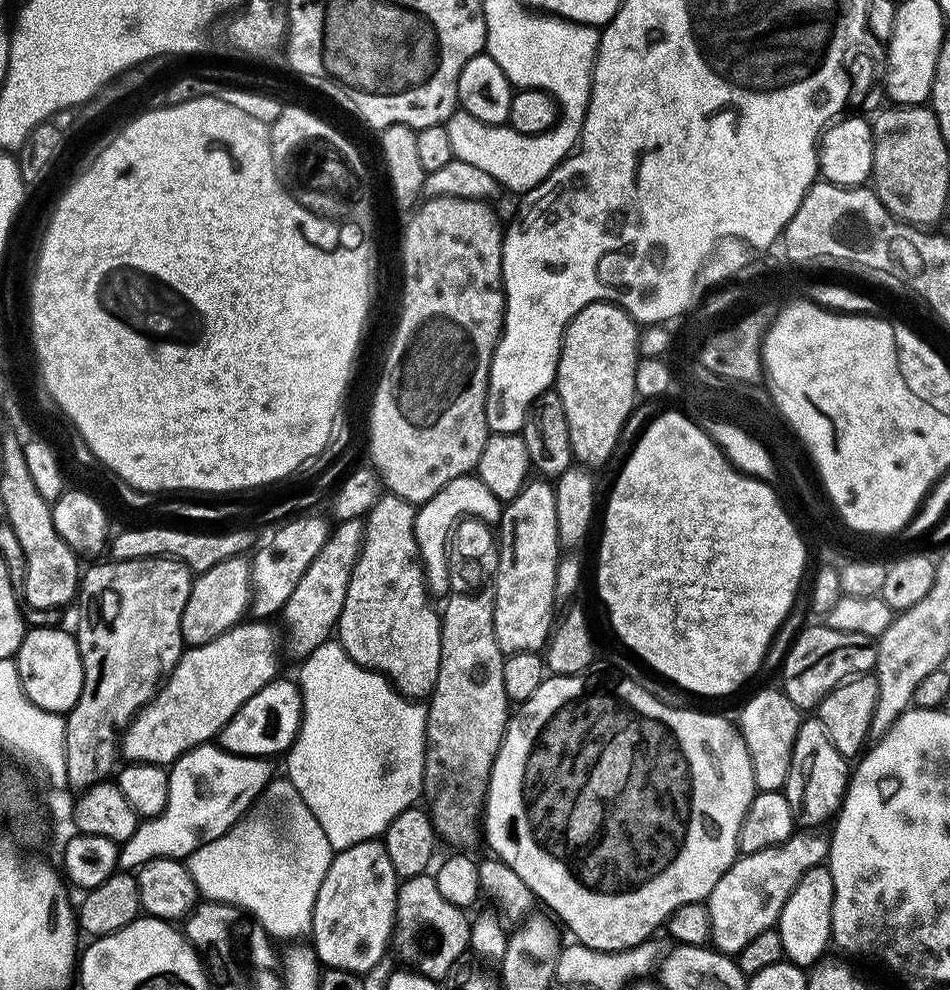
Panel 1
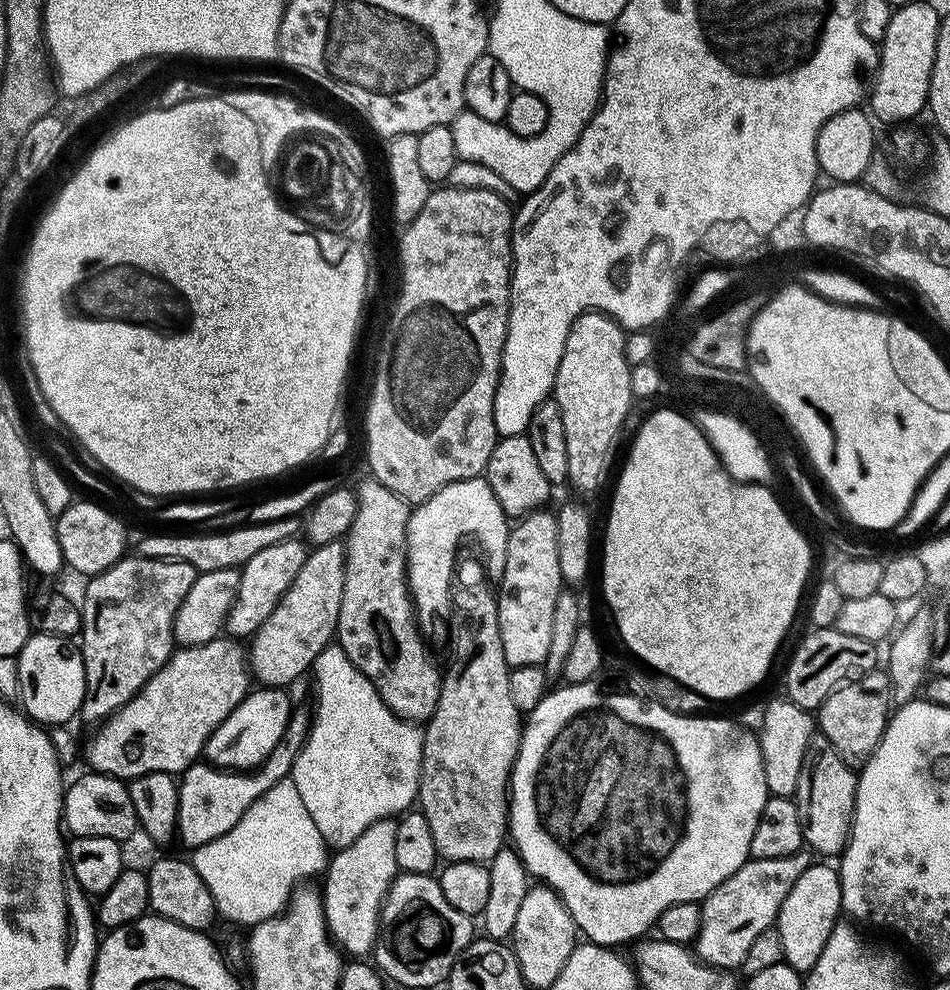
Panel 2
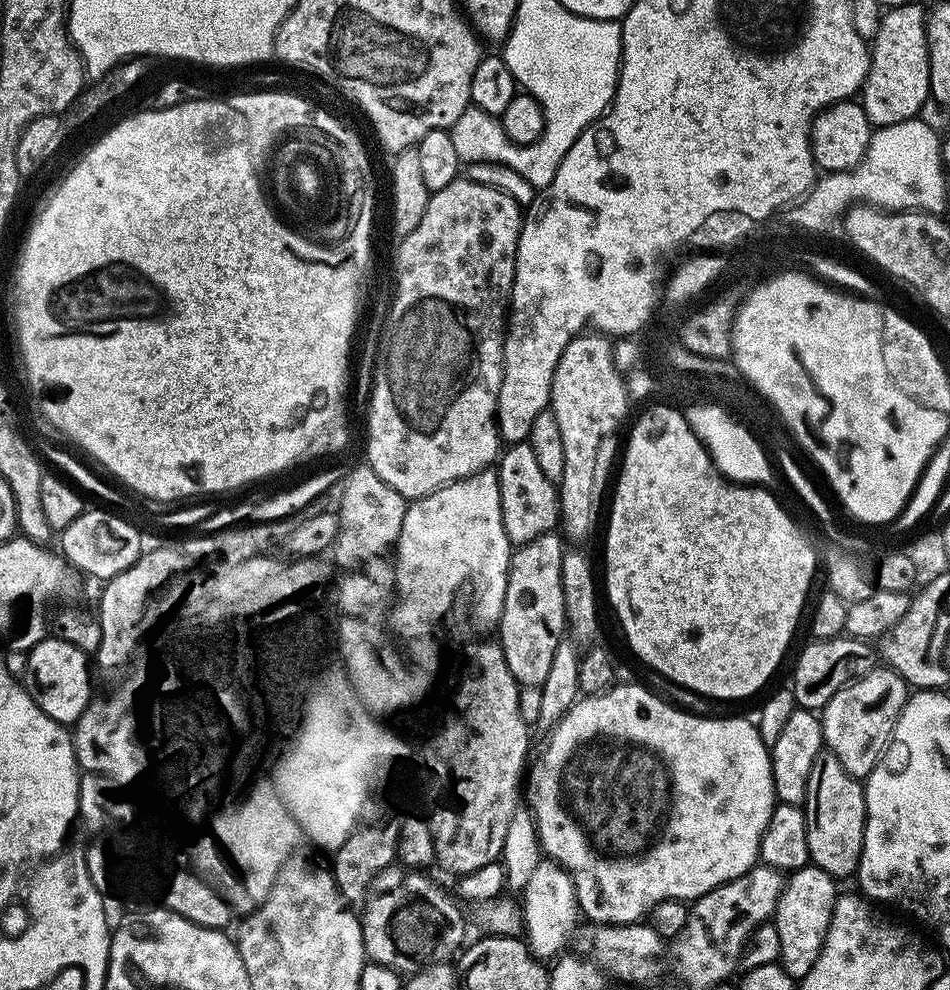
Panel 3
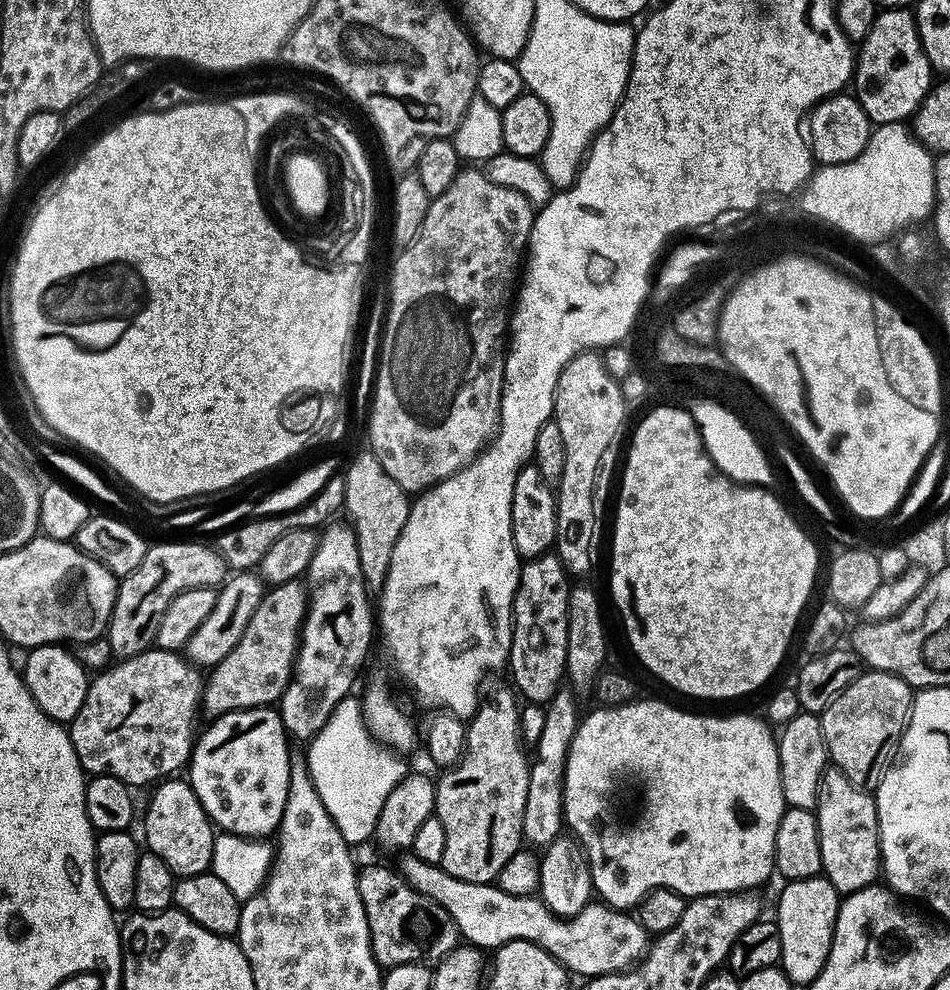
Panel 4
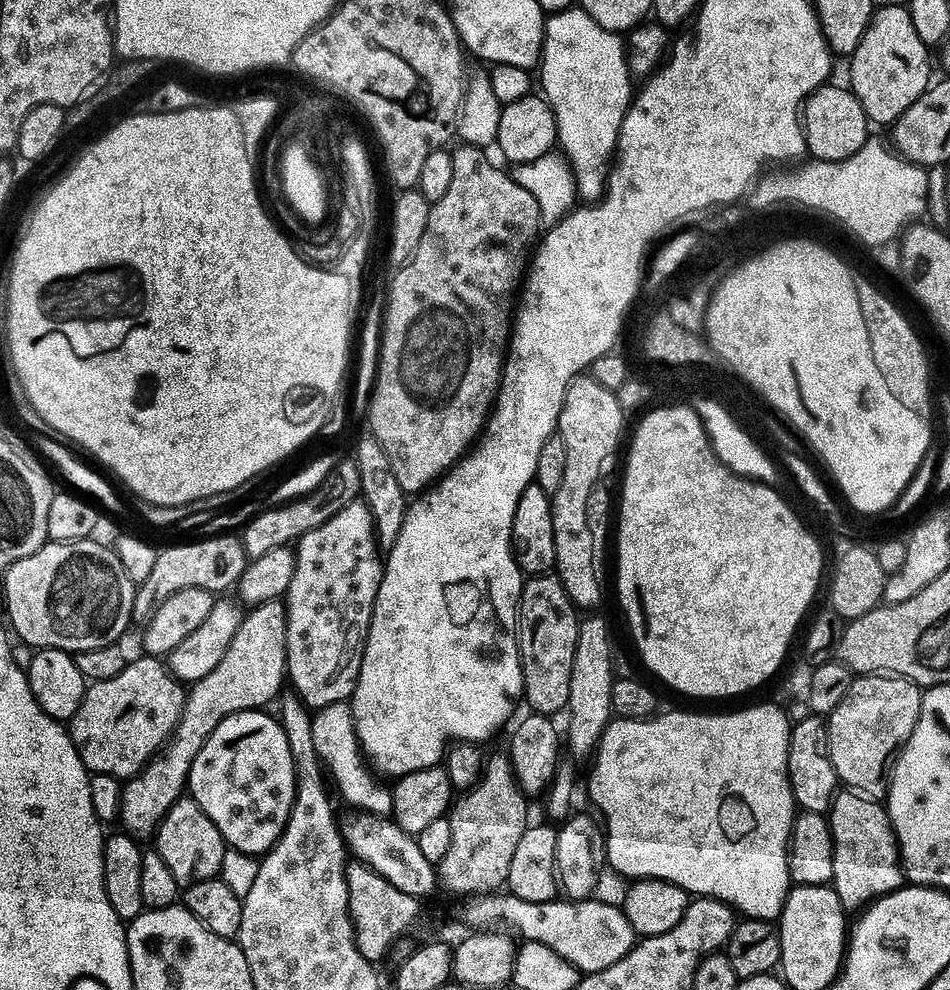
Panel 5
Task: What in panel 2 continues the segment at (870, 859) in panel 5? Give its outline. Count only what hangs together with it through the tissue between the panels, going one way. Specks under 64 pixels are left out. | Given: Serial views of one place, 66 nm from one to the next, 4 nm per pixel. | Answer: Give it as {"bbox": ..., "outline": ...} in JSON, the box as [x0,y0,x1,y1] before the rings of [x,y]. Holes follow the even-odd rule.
{"bbox":[794,734,859,858],"outline":[[[823,734],[813,736],[810,750],[806,750],[804,773],[794,799],[798,814],[804,823],[804,843],[817,857],[840,858],[848,849],[859,785],[857,773],[850,766],[846,766],[842,758],[838,758],[838,750],[830,746],[827,738]]]}

